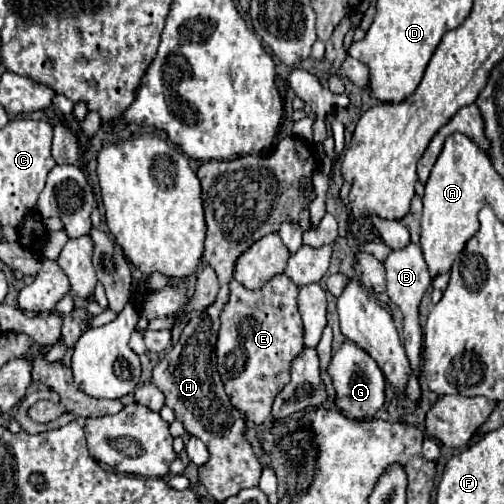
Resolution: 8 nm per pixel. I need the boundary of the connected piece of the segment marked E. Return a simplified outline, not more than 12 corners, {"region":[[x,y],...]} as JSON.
{"region":[[230,283],[216,365],[230,403],[270,419],[304,349],[298,287]]}

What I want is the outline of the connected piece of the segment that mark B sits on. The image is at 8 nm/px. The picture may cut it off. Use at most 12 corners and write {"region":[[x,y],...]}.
{"region":[[414,243],[386,257],[386,291],[404,313],[404,347],[420,375],[418,305],[432,277]]}

